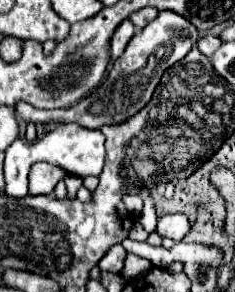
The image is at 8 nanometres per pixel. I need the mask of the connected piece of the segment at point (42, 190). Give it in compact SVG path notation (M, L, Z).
M35 163L29 171L29 193L31 195L51 195L57 181L61 181L67 173L61 167L49 163Z

